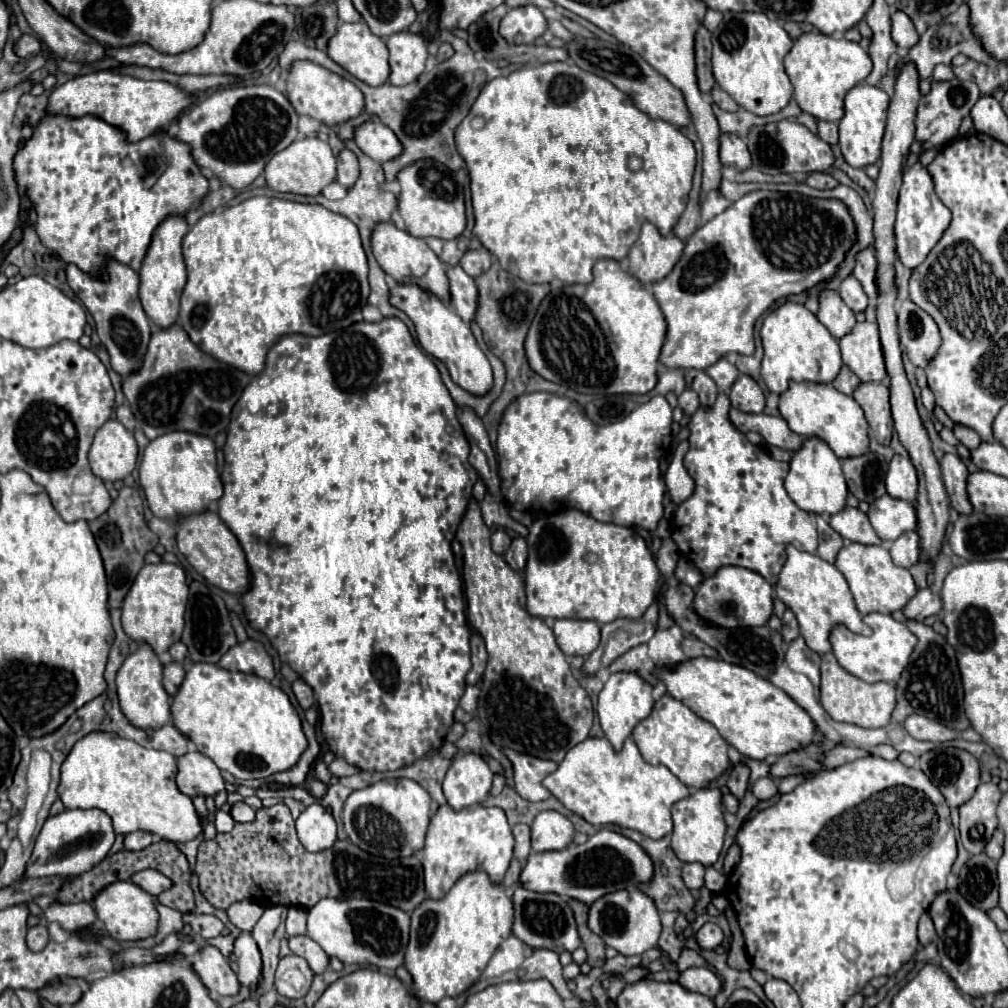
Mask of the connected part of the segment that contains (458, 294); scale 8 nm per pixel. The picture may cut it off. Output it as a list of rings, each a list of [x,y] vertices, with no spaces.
[[[459,265],[449,269],[447,275],[451,285],[451,305],[465,323],[471,323],[479,307],[479,291],[475,279],[469,277]]]

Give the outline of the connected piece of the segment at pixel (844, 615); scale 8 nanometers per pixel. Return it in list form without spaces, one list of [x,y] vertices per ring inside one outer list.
[[[789,545],[787,563],[781,569],[779,581],[775,585],[775,593],[797,615],[799,629],[801,629],[801,635],[803,635],[807,647],[819,655],[831,651],[829,637],[831,637],[833,627],[837,627],[837,625],[845,625],[847,629],[851,629],[853,633],[859,633],[859,635],[871,633],[871,629],[867,629],[867,625],[863,623],[863,617],[859,615],[859,611],[855,607],[853,595],[849,591],[849,585],[847,585],[843,573],[835,565],[823,561],[819,555],[797,551],[795,547]]]

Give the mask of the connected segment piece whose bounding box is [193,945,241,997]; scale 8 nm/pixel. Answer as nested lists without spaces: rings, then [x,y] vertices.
[[[207,945],[195,959],[193,967],[213,995],[225,995],[225,997],[239,995],[241,985],[237,981],[237,975],[231,971],[229,961],[219,953],[219,949]]]

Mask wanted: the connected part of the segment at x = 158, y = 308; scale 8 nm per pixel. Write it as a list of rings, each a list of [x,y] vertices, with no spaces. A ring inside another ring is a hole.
[[[167,217],[153,233],[153,241],[149,245],[147,257],[143,261],[143,267],[139,271],[141,285],[139,285],[139,299],[141,305],[151,319],[151,323],[157,329],[163,329],[163,325],[175,325],[179,319],[179,297],[185,287],[185,261],[181,253],[181,241],[187,233],[185,217]]]

